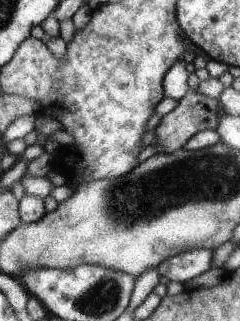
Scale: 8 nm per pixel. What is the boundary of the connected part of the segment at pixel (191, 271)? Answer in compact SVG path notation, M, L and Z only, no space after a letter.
M196 248L187 252L170 256L158 264L160 276L165 276L173 282L187 282L195 276L211 269L213 264L213 250Z

